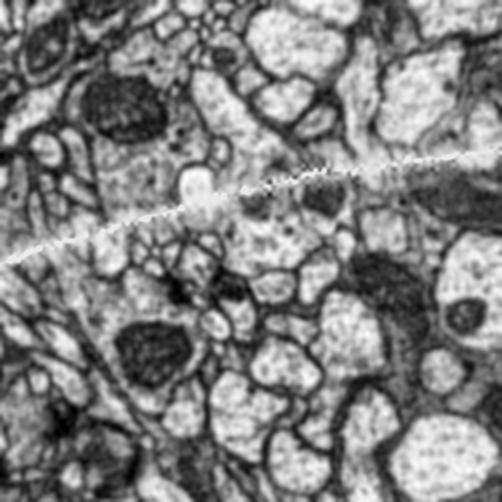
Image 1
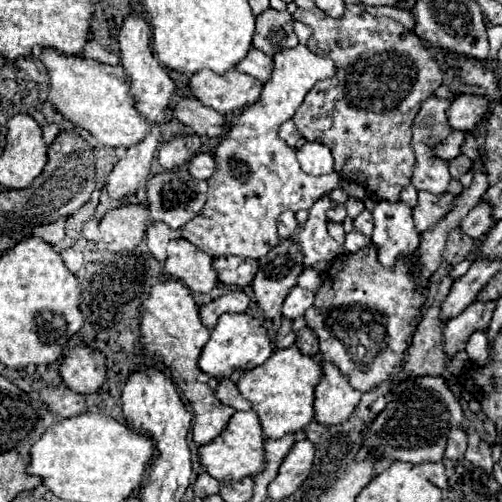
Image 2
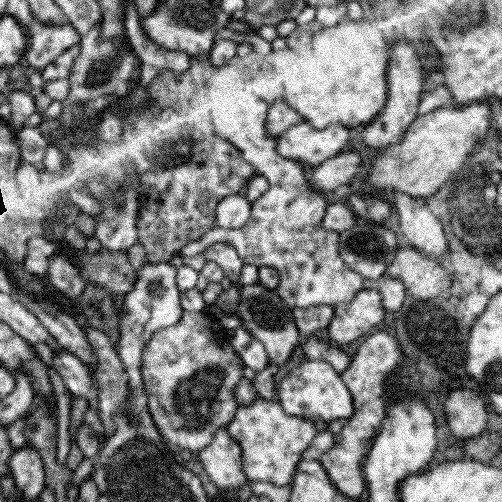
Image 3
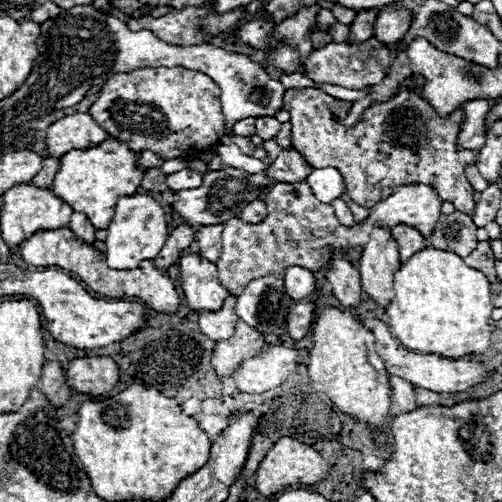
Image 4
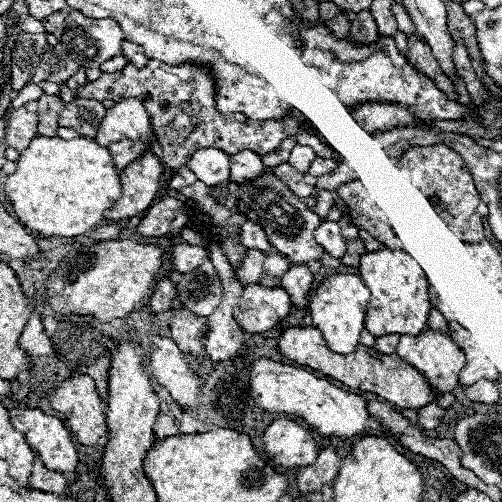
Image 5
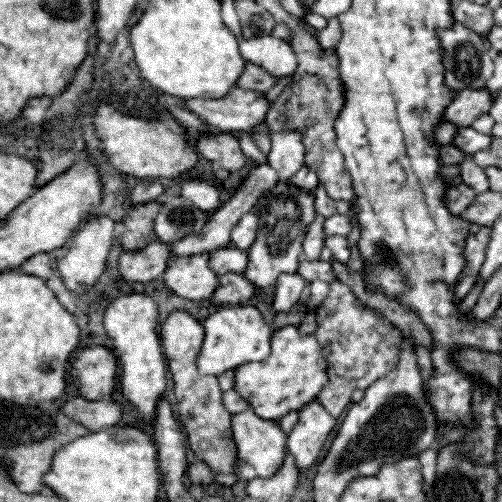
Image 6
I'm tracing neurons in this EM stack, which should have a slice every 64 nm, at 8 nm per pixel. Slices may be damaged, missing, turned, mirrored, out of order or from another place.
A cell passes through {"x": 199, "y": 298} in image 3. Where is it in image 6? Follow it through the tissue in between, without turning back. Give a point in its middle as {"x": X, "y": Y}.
{"x": 339, "y": 245}

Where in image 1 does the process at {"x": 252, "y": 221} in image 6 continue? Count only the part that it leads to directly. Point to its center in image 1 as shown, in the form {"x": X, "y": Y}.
{"x": 208, "y": 242}

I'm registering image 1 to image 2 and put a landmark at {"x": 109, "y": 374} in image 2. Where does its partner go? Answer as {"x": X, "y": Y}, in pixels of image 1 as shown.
{"x": 408, "y": 376}

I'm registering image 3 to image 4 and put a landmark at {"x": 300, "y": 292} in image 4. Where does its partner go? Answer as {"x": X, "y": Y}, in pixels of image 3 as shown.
{"x": 344, "y": 219}

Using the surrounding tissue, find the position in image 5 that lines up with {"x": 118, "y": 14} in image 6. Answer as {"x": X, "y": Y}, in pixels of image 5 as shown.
{"x": 3, "y": 221}

